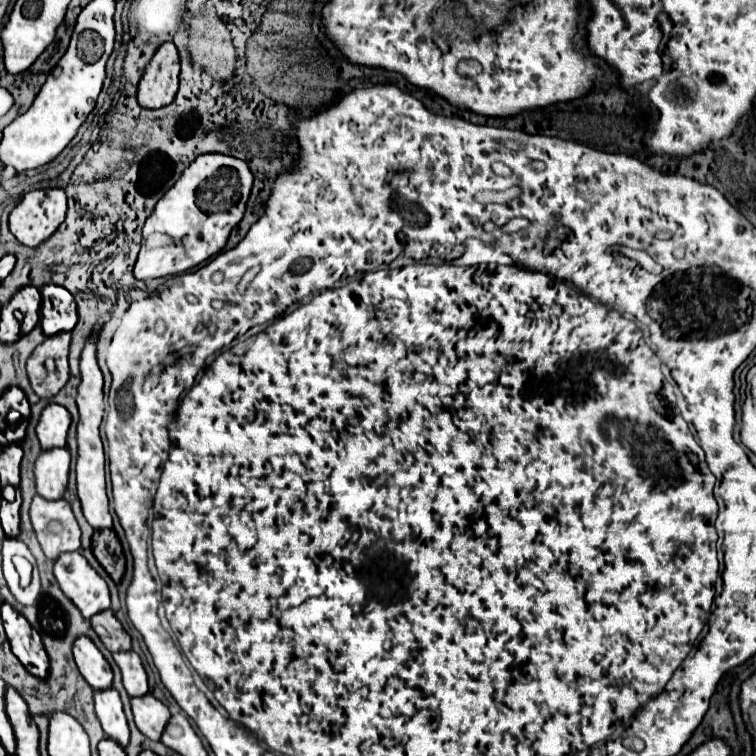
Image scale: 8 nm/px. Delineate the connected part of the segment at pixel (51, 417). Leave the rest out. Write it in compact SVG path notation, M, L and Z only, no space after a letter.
M58 403L46 405L46 409L42 411L42 417L36 425L36 435L40 439L42 449L66 447L68 427L70 427L70 413Z

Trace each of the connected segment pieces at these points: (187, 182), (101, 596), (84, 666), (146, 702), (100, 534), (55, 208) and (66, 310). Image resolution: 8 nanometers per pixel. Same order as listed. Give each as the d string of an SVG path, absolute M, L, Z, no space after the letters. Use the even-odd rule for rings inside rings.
M204 153L196 157L182 177L162 195L154 213L146 219L134 277L148 281L166 275L180 275L220 253L230 231L244 215L250 189L252 173L244 161L220 153Z
M78 551L64 553L56 559L54 577L62 593L80 609L86 619L110 607L106 581Z
M86 635L78 637L74 641L72 651L74 651L74 661L76 661L82 677L92 685L92 689L112 687L112 669L90 637L86 637Z
M150 693L144 697L134 697L130 699L132 713L134 713L134 723L144 733L148 739L158 741L162 735L162 729L166 727L170 719L170 711L164 703L160 703L156 697Z
M102 529L92 535L92 553L98 559L98 563L106 569L106 573L112 577L112 581L118 583L124 575L126 559L114 529Z
M60 187L28 191L10 213L10 231L26 247L46 241L66 217L66 193Z
M44 285L40 289L42 305L40 305L40 327L44 335L72 331L76 317L76 303L70 291L60 285Z

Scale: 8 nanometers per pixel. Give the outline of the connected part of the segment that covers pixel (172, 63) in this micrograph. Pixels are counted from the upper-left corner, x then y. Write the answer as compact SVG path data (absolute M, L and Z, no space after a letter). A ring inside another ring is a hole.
M168 41L158 47L152 61L146 65L138 83L138 103L146 109L160 109L174 101L178 91L180 57L176 47Z

